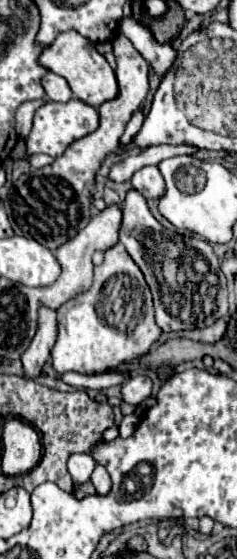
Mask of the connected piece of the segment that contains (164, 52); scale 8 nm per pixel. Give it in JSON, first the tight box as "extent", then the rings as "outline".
{"extent":[118,17,176,79],"outline":[[[132,17],[120,21],[118,31],[124,33],[134,43],[134,47],[150,63],[150,67],[154,69],[158,79],[164,79],[164,75],[168,73],[168,67],[172,67],[172,63],[176,59],[176,49],[172,45],[158,45],[150,37],[150,31]]]}

